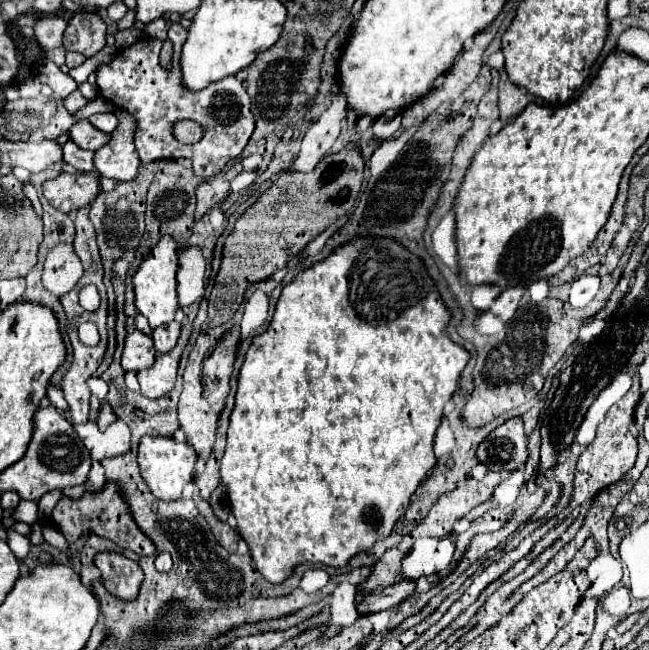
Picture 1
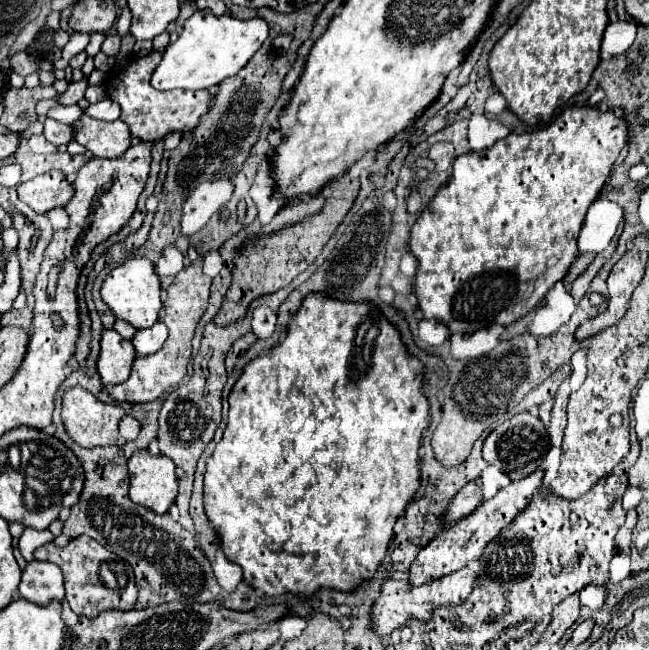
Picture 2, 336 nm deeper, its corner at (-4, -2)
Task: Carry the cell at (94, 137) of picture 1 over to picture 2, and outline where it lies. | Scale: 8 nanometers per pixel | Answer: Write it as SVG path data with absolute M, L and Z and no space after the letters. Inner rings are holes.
M46 119L44 121L44 137L52 143L52 145L68 145L72 141L72 127L58 123L54 119Z

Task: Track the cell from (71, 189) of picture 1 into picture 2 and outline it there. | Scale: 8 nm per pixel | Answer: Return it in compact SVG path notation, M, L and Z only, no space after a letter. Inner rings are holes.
M48 171L18 185L18 197L36 213L46 213L54 207L64 207L72 195L74 189L60 171Z

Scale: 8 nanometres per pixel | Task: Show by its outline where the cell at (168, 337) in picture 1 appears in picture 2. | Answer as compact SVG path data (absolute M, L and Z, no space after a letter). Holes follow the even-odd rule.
M156 321L148 329L136 331L136 335L132 337L132 345L136 349L136 355L156 353L158 349L162 349L166 337L168 337L168 329L166 329L166 325L162 321Z

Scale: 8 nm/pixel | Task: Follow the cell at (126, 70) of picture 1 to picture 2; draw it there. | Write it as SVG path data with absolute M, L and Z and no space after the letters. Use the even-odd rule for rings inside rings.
M150 51L144 57L132 57L120 75L110 73L108 81L104 83L106 95L112 101L116 101L122 109L120 121L124 121L130 127L130 133L134 137L138 137L140 141L150 141L150 143L164 139L164 135L170 131L180 131L180 133L192 131L198 125L200 117L210 109L210 101L212 101L206 89L202 91L182 91L182 89L156 91L150 85L150 77L156 65L160 63L160 59L162 55L156 51Z

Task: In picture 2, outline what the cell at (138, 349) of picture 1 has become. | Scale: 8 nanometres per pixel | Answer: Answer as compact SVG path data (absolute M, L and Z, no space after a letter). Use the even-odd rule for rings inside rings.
M102 331L100 355L96 361L102 385L116 385L130 377L132 363L136 359L130 341L122 339L116 331Z

